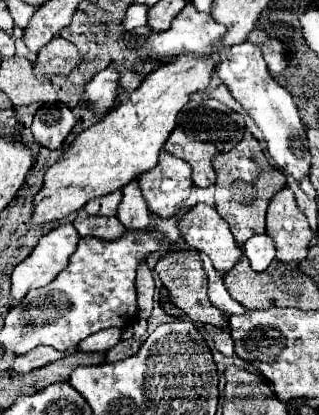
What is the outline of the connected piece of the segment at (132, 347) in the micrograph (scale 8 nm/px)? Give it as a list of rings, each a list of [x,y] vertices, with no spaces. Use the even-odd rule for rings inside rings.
[[[129,339],[129,341],[119,341],[113,349],[107,351],[107,361],[113,363],[113,361],[119,361],[119,359],[127,359],[131,355],[135,355],[141,347],[141,341],[135,341],[135,339]]]

